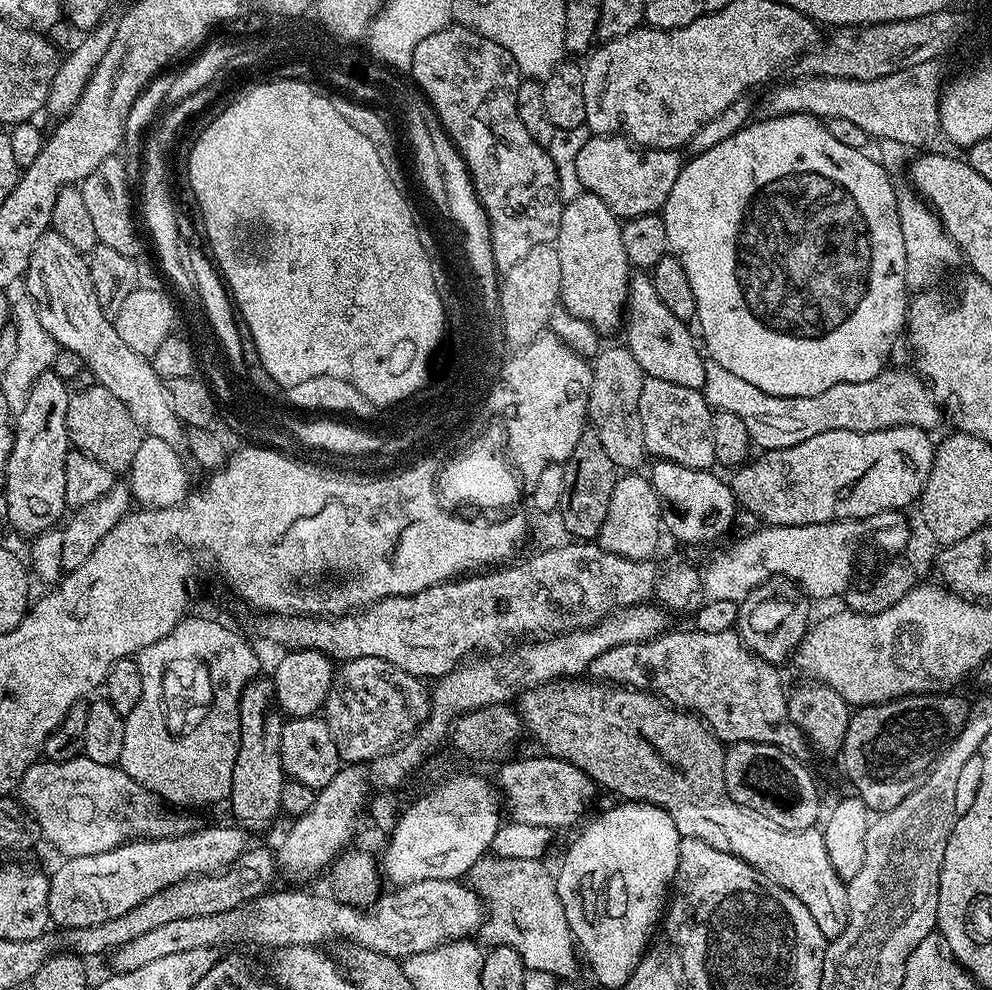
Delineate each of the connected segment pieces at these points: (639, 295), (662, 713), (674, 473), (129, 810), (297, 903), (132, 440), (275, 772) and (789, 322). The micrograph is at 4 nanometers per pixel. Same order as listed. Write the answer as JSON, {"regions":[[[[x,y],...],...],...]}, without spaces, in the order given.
{"regions":[[[[633,275],[628,281],[628,306],[622,333],[628,339],[625,340],[626,347],[630,354],[634,354],[638,366],[642,366],[645,377],[666,378],[666,382],[674,382],[677,386],[703,389],[706,358],[697,337],[694,332],[692,337],[688,328],[691,327],[685,321],[674,318],[674,314],[670,314],[670,310],[662,303],[662,298],[658,298],[651,275]]],[[[580,678],[549,680],[546,684],[537,684],[535,688],[526,689],[518,697],[518,711],[523,727],[527,731],[528,728],[532,731],[533,738],[544,747],[541,749],[547,755],[558,756],[560,760],[565,760],[574,766],[578,766],[601,789],[613,788],[620,795],[617,797],[624,800],[645,800],[647,804],[653,804],[662,810],[666,810],[666,814],[670,814],[670,818],[674,818],[674,826],[678,826],[681,837],[689,836],[695,840],[701,840],[710,846],[714,846],[714,850],[722,850],[726,854],[734,854],[738,858],[745,860],[764,879],[771,882],[771,884],[777,884],[783,892],[794,894],[794,898],[798,898],[798,902],[802,902],[802,906],[806,906],[806,910],[810,910],[811,916],[814,917],[814,923],[822,930],[825,941],[830,942],[834,938],[838,938],[838,934],[842,934],[842,930],[846,930],[846,922],[848,921],[848,885],[845,877],[838,871],[836,864],[831,861],[831,856],[827,853],[823,831],[819,827],[813,826],[806,830],[786,830],[782,826],[772,824],[770,818],[762,818],[762,814],[758,814],[758,810],[750,810],[750,806],[742,806],[738,802],[734,802],[734,798],[730,798],[730,794],[726,790],[726,778],[724,777],[725,745],[708,729],[707,724],[704,723],[701,717],[669,704],[667,700],[647,690],[629,688],[611,682],[583,684],[582,681],[583,679]]],[[[656,460],[653,465],[650,479],[660,499],[660,519],[663,527],[672,531],[674,539],[684,544],[708,544],[722,539],[731,530],[738,501],[727,479],[719,480],[712,470],[682,466],[669,460]]],[[[86,755],[75,756],[66,762],[41,759],[31,764],[20,779],[18,800],[32,811],[40,832],[57,848],[61,857],[93,856],[106,850],[114,850],[119,844],[126,844],[137,838],[159,838],[173,835],[172,816],[167,812],[165,801],[151,788],[139,784],[124,769],[114,764],[90,762]]],[[[422,879],[421,882],[399,885],[392,890],[396,892],[381,895],[367,910],[341,904],[328,894],[311,896],[308,892],[276,891],[257,897],[243,908],[206,918],[178,918],[178,922],[154,926],[154,930],[146,930],[146,934],[120,945],[111,953],[113,969],[116,972],[138,970],[138,966],[146,966],[146,962],[155,962],[169,954],[221,946],[231,940],[253,940],[256,944],[265,944],[269,950],[307,944],[320,946],[331,932],[337,932],[344,936],[340,938],[363,948],[404,960],[451,940],[473,935],[486,916],[483,899],[460,880]]],[[[94,387],[81,392],[72,392],[66,406],[66,426],[71,447],[84,452],[102,462],[114,474],[127,473],[134,462],[134,454],[138,446],[142,446],[145,433],[140,431],[138,422],[130,416],[130,410],[110,394],[110,390]]],[[[257,678],[240,691],[240,742],[234,758],[234,778],[232,779],[232,795],[230,805],[236,815],[235,823],[239,827],[255,834],[263,828],[268,828],[276,820],[276,815],[281,815],[282,786],[286,779],[282,758],[280,757],[280,739],[284,729],[282,713],[276,706],[276,695],[271,679]]],[[[799,112],[757,121],[757,124],[749,122],[739,128],[733,136],[726,138],[726,142],[718,142],[718,146],[710,146],[710,150],[695,153],[692,161],[681,167],[678,182],[674,182],[674,190],[670,190],[670,198],[666,198],[662,209],[668,247],[679,256],[682,266],[686,266],[690,287],[694,289],[696,320],[700,324],[703,347],[711,363],[775,396],[813,396],[842,382],[866,382],[884,371],[889,363],[888,355],[896,339],[899,336],[901,339],[908,318],[910,285],[906,246],[902,246],[902,226],[898,218],[898,188],[892,185],[889,169],[879,159],[871,160],[867,151],[854,146],[842,146],[842,142],[830,134],[821,117]]]]}

